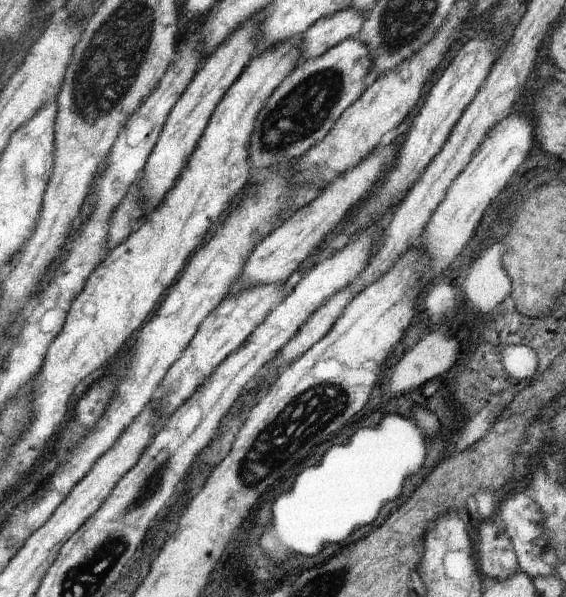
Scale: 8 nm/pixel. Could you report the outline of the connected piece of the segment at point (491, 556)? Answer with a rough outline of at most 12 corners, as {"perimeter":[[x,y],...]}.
{"perimeter":[[504,528],[476,529],[479,571],[492,579],[518,572]]}

